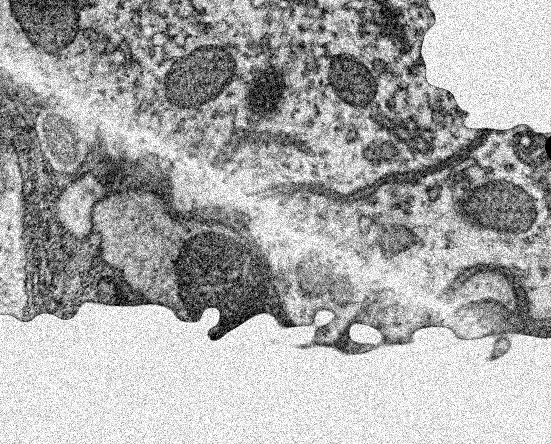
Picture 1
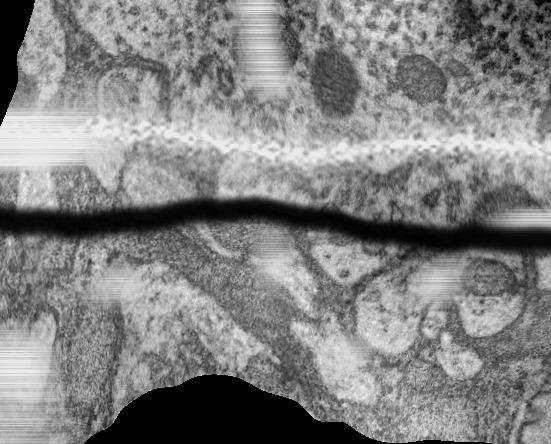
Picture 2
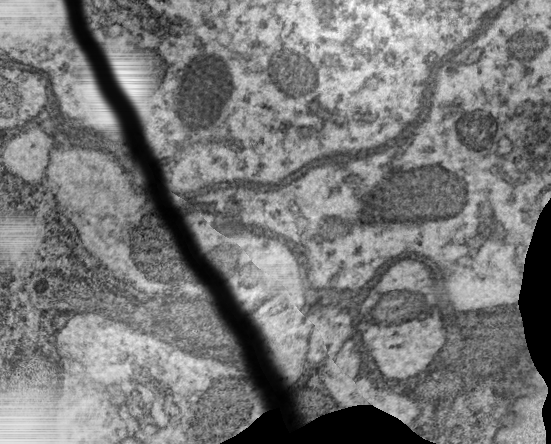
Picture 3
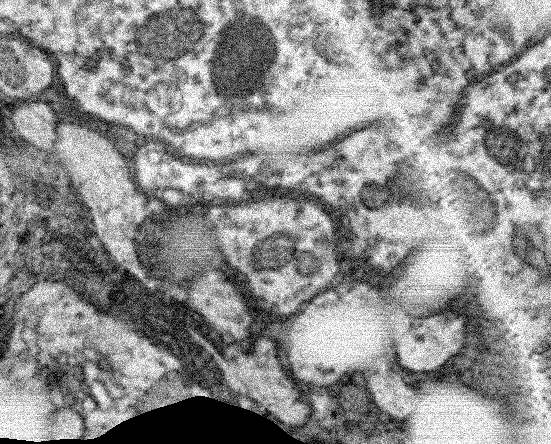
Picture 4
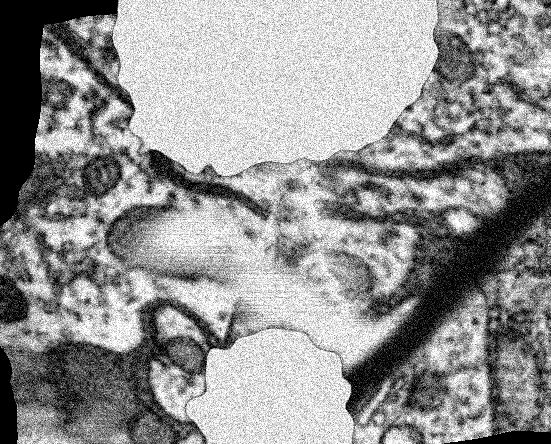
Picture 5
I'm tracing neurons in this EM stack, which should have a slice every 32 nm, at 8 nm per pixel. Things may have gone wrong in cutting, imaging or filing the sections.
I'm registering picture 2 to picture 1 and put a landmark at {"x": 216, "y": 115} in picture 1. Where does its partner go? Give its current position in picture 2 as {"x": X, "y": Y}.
{"x": 290, "y": 97}

